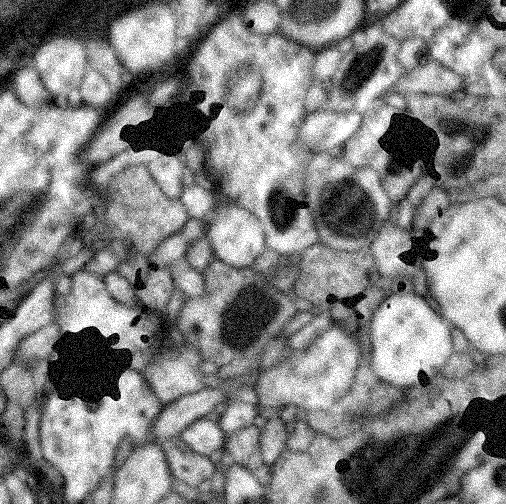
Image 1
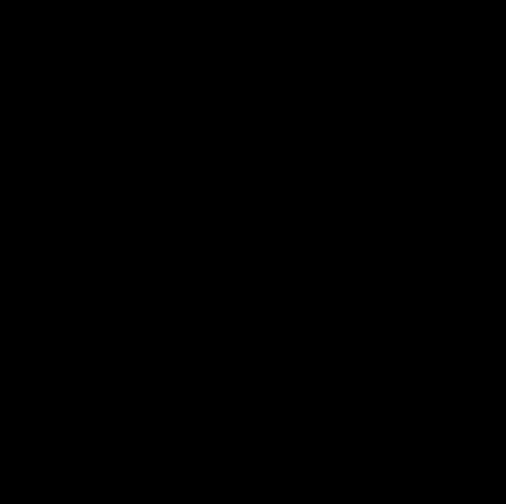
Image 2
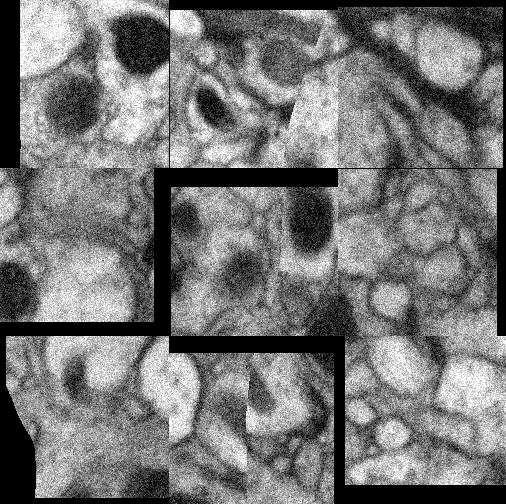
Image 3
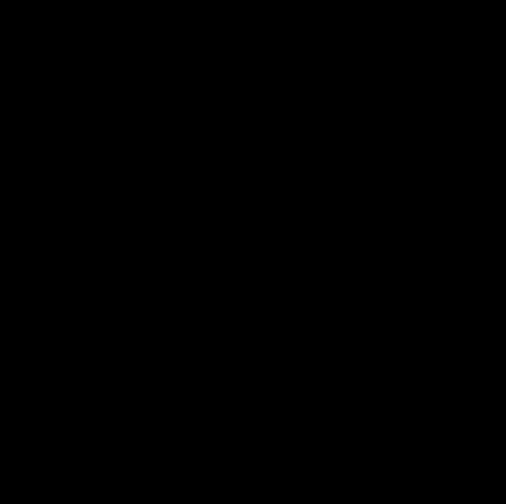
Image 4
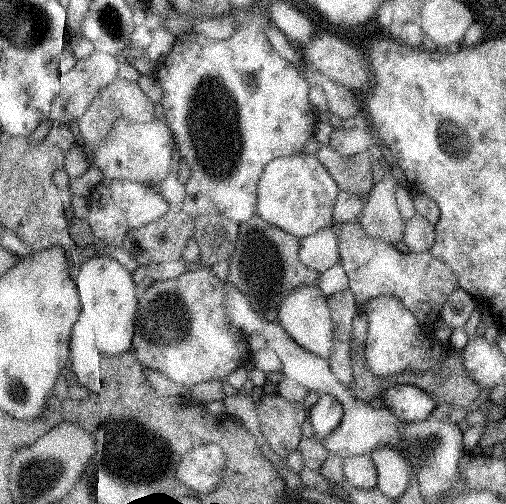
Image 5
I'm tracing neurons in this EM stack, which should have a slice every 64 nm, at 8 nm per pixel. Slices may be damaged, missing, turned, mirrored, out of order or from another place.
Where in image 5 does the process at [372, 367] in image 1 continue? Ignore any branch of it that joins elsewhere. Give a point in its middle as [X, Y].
[105, 305]

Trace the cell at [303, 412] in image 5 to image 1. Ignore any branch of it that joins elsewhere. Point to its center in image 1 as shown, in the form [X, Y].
[242, 445]

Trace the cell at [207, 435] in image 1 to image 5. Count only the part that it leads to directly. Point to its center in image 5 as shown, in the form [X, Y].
[327, 414]

